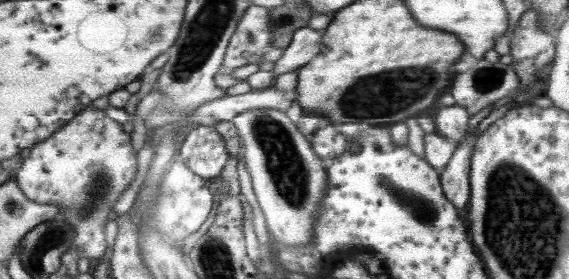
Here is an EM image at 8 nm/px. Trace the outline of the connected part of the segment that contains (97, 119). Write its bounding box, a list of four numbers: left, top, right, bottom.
[16,106,136,259]

